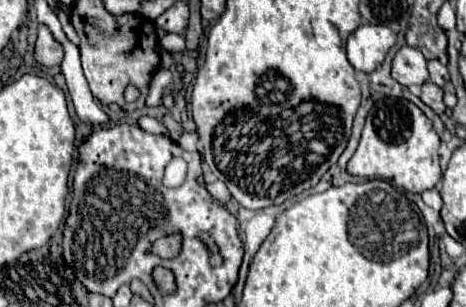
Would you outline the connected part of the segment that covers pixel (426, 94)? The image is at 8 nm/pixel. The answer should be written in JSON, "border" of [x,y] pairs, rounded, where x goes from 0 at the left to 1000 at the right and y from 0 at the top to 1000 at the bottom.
{"border":[[[914,264],[906,277],[906,303],[901,303],[901,322],[927,349],[940,375],[948,375],[957,362],[957,342],[953,342],[953,296],[944,283],[931,283],[931,270]]]}

